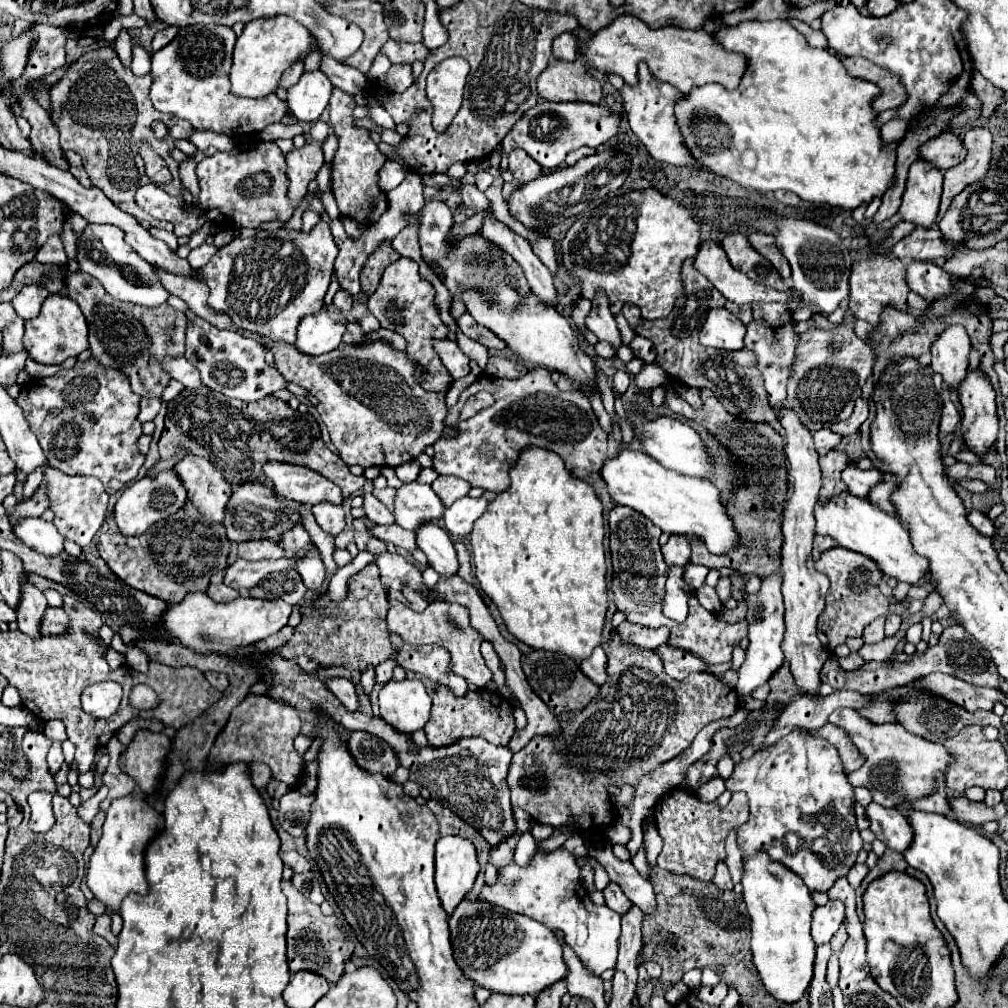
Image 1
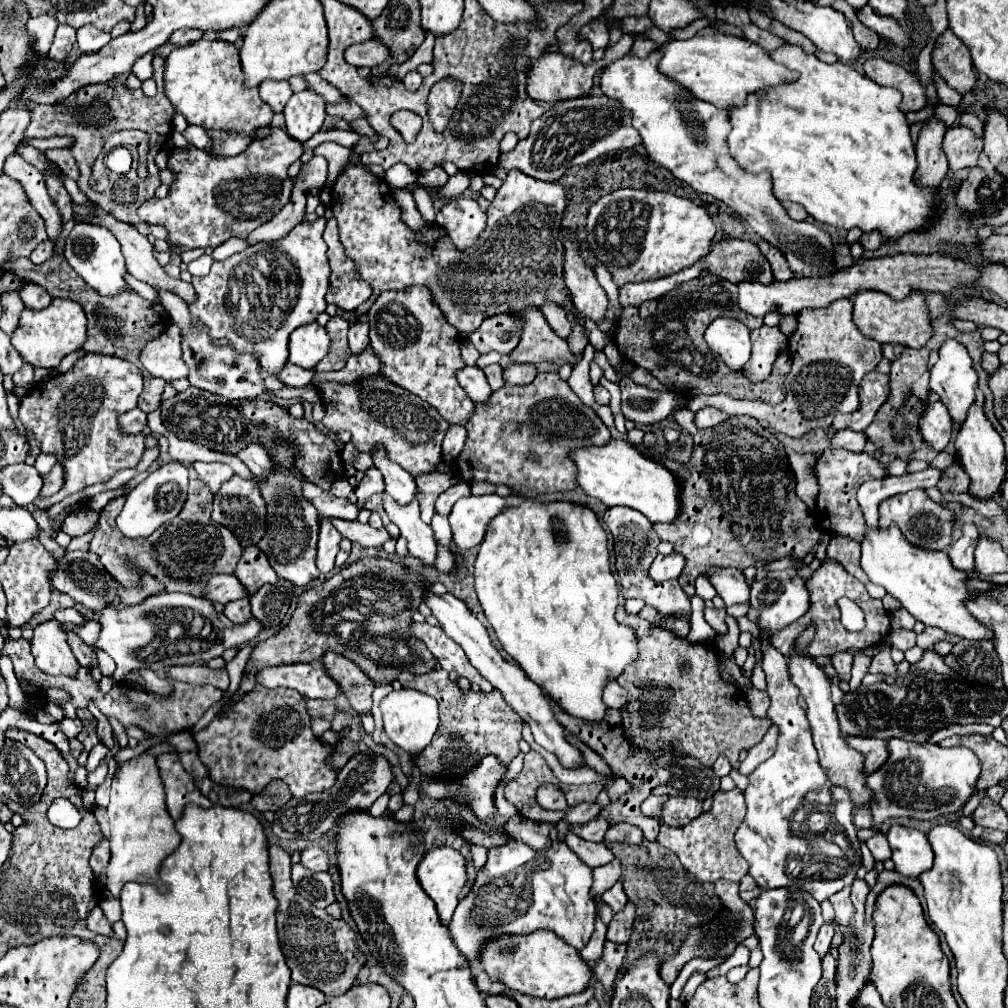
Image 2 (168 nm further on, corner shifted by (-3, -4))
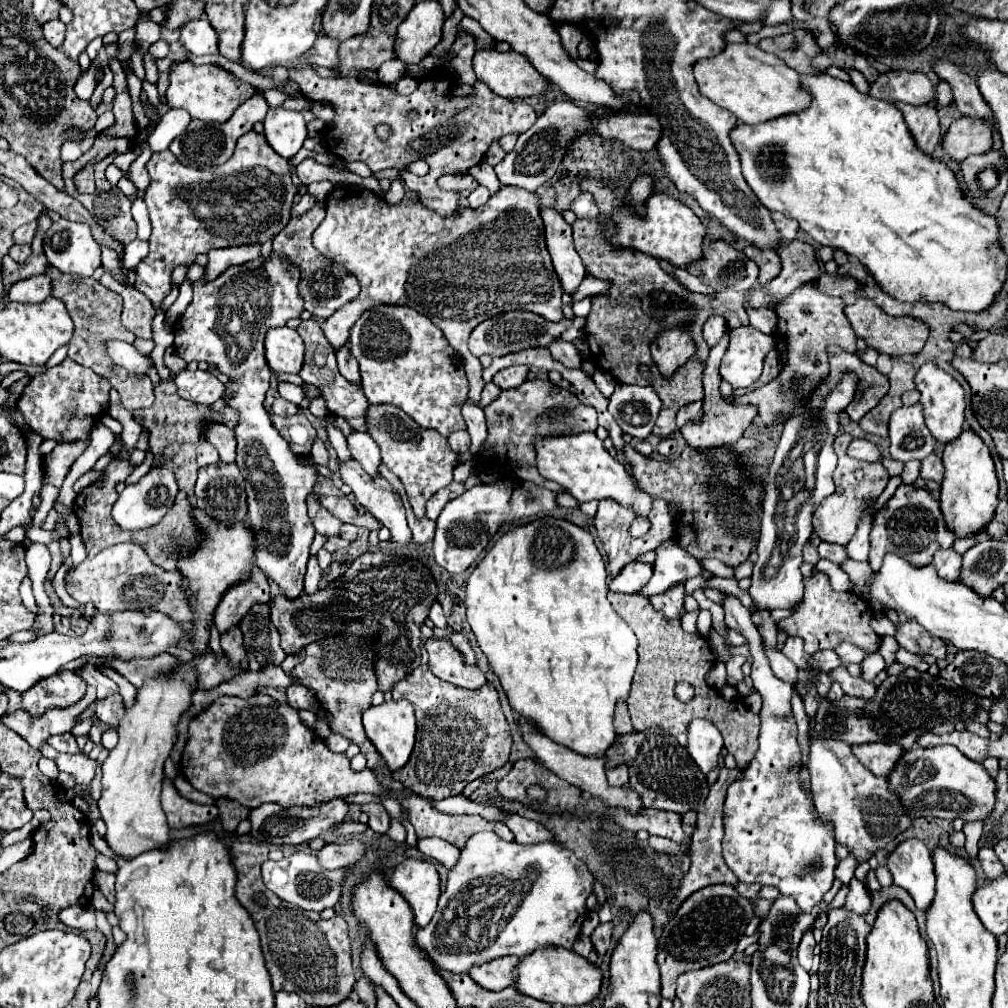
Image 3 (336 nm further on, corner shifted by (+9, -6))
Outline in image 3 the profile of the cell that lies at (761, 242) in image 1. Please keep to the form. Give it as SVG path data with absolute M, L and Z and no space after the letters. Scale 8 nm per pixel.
M746 246L744 254L758 264L758 268L760 268L758 282L760 284L768 284L770 280L774 280L780 274L782 266L780 266L780 258L774 250L760 250L756 246Z

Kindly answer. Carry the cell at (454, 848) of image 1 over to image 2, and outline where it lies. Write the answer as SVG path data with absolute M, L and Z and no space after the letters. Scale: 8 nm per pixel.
M438 846L438 848L430 850L424 856L424 860L420 862L420 868L418 868L416 874L418 874L418 880L420 880L422 888L426 890L426 894L436 902L438 916L440 916L442 924L448 924L448 920L452 918L452 914L454 914L454 910L456 910L458 902L460 902L458 894L466 886L466 880L468 880L464 856L458 850L450 848L450 846Z

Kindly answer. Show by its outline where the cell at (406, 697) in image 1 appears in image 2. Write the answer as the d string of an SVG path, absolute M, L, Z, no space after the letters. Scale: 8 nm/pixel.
M414 688L394 690L382 700L380 708L382 708L384 730L388 738L408 754L420 754L430 744L432 736L438 730L438 700L420 690Z

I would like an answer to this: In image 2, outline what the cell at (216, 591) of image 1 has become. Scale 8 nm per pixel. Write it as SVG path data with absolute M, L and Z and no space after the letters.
M240 598L240 600L228 602L228 604L224 606L224 614L226 614L232 622L236 622L236 624L248 620L248 616L252 616L252 614L250 614L250 602L248 602L248 598Z

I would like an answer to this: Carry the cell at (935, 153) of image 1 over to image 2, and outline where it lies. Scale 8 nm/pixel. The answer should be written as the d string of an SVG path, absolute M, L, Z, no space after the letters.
M954 126L944 136L944 154L948 158L950 170L960 172L978 164L978 156L982 152L982 140L976 138L968 128Z

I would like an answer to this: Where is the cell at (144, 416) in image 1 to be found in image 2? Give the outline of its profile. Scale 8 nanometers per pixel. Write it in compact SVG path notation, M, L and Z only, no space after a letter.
M134 408L134 410L126 412L124 416L120 416L120 426L132 434L138 434L148 426L146 416L148 416L146 412L140 412L140 408Z

